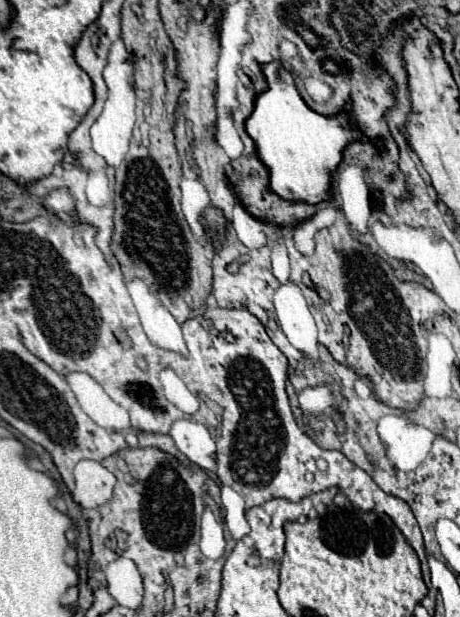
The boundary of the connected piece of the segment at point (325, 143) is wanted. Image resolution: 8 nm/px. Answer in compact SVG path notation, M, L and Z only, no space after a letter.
M281 61L261 63L267 89L253 101L253 113L245 119L245 131L257 147L257 157L269 167L269 187L275 195L295 203L321 203L333 197L331 177L337 171L349 143L371 143L377 153L385 151L385 139L367 137L349 111L321 115L313 111L295 87L295 73L285 71Z

